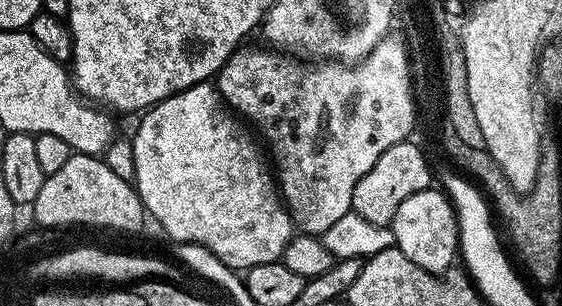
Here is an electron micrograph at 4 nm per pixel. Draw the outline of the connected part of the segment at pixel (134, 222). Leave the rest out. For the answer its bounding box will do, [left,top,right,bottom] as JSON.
[31,154,147,232]

